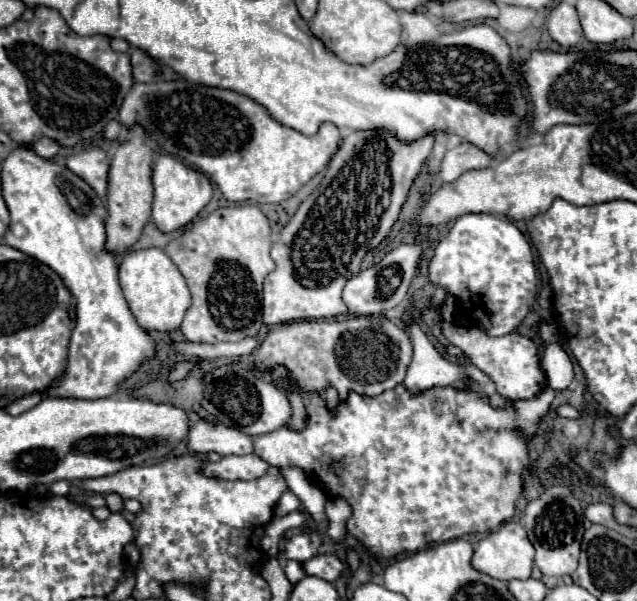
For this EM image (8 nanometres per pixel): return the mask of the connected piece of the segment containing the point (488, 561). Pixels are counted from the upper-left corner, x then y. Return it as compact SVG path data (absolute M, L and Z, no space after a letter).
M510 520L510 522L502 524L496 532L488 534L486 538L482 538L478 542L478 548L474 550L474 556L472 556L472 566L478 572L484 572L496 580L504 580L504 582L510 582L514 578L526 580L526 578L530 578L530 572L534 566L532 542L528 540L528 536L520 524Z

